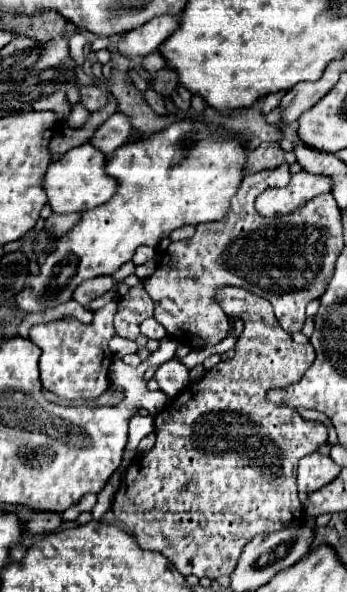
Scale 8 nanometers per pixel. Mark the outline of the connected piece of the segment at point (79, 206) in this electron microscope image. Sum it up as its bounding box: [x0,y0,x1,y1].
[45,142,119,214]

